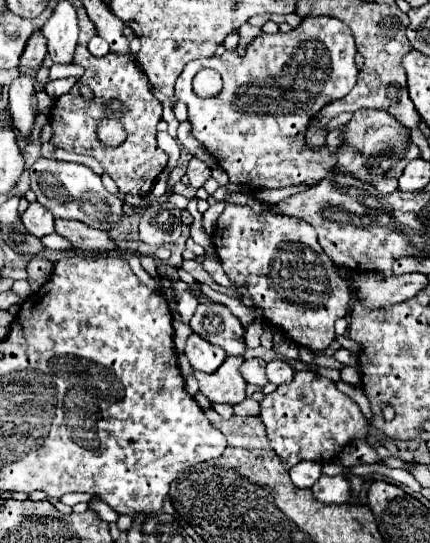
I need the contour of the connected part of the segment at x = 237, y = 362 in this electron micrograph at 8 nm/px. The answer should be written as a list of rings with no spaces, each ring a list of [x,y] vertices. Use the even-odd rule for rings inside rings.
[[[227,357],[225,363],[217,369],[217,373],[193,373],[199,381],[199,391],[209,397],[213,403],[225,403],[225,405],[239,405],[245,401],[245,379],[239,373],[243,359],[239,357]]]

